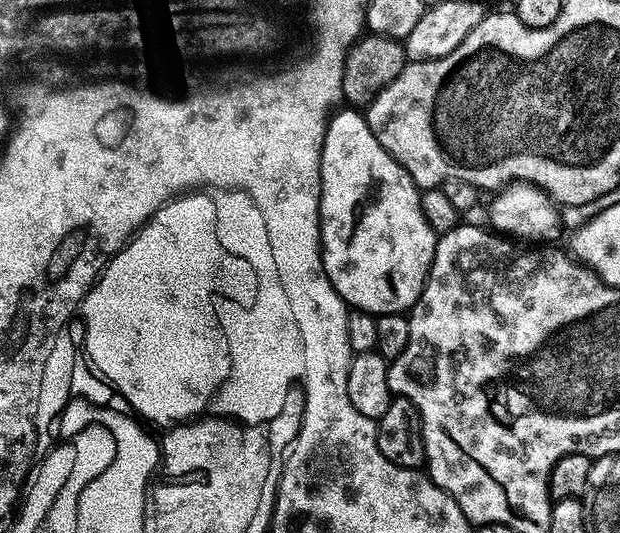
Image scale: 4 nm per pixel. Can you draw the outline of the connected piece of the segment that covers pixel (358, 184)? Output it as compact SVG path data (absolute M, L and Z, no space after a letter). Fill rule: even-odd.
M346 107L341 110L342 117L335 116L332 123L326 129L326 142L322 148L322 194L320 195L320 215L322 220L322 258L324 267L328 271L328 279L332 287L336 287L338 294L342 296L350 309L362 309L365 313L381 315L383 313L406 313L414 306L422 293L424 279L430 273L430 259L436 251L438 237L430 232L428 223L422 220L422 198L416 195L416 186L413 180L406 174L404 167L396 163L380 147L380 143L368 132L365 116L360 115L354 107Z

